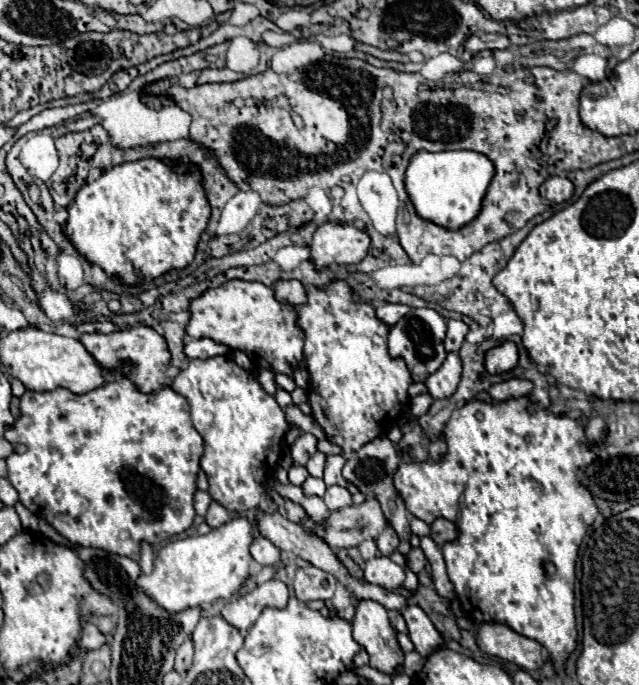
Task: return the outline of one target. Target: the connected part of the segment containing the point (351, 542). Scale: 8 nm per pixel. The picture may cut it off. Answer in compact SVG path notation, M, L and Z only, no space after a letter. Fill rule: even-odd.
M366 498L360 506L346 506L342 510L330 512L328 524L314 524L312 532L322 536L332 548L358 546L362 540L376 538L388 526L384 512L376 498Z

